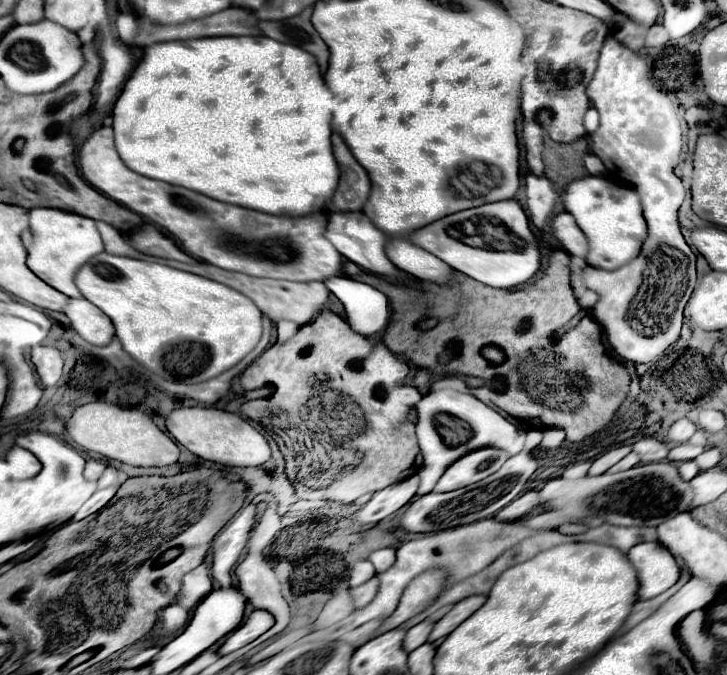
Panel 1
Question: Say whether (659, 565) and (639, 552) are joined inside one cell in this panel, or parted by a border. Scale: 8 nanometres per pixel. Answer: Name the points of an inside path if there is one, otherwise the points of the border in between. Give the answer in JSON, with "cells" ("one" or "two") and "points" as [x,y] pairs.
{"cells":"one","points":[[649,557]]}

